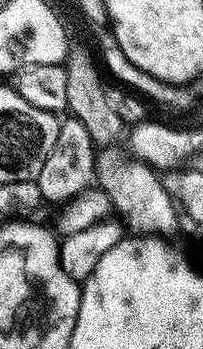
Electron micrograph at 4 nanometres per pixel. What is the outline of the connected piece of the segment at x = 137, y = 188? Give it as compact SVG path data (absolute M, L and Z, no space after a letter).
M111 148L100 149L95 159L97 182L109 199L110 205L116 211L119 209L125 214L127 226L131 229L128 231L139 236L170 235L170 230L178 224L181 214L172 195L167 195L162 180L158 178L160 175L147 163L132 160L126 154L127 159L123 154L114 154L113 150Z

